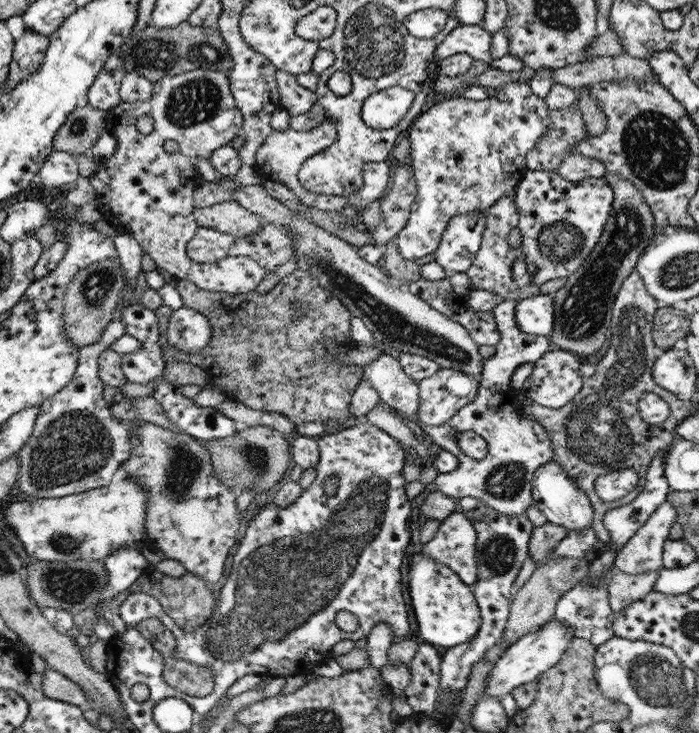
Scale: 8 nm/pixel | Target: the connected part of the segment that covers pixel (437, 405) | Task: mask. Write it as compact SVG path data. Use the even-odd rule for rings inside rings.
M439 368L419 384L418 422L440 427L478 394L478 378L454 368Z

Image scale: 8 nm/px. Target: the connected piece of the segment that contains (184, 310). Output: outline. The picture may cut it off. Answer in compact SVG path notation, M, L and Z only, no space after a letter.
M184 306L173 311L166 330L168 345L188 356L207 348L211 342L211 334L212 325L208 318L197 310Z

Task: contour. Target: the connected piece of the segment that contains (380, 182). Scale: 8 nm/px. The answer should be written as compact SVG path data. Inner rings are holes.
M368 161L364 165L362 177L364 178L362 189L346 198L346 206L355 206L359 211L365 210L370 204L384 198L391 182L390 166L385 161Z

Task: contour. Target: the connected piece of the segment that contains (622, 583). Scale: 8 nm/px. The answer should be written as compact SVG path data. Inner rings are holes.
M613 570L607 587L609 604L613 613L617 614L625 610L630 604L652 591L656 580L659 580L661 570L643 574L627 574Z

